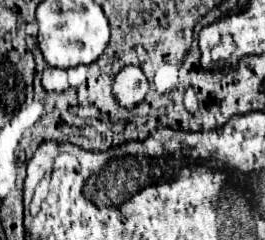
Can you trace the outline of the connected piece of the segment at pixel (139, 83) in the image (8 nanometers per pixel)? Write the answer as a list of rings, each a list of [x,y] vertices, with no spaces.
[[[123,66],[121,72],[115,76],[113,94],[119,104],[125,108],[133,108],[135,104],[143,102],[149,90],[149,82],[139,66]]]

